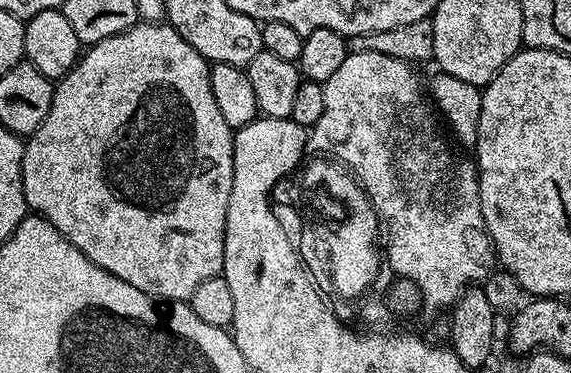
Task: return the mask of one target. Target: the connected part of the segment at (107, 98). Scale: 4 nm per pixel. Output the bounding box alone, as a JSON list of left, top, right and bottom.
[22,20,234,303]

